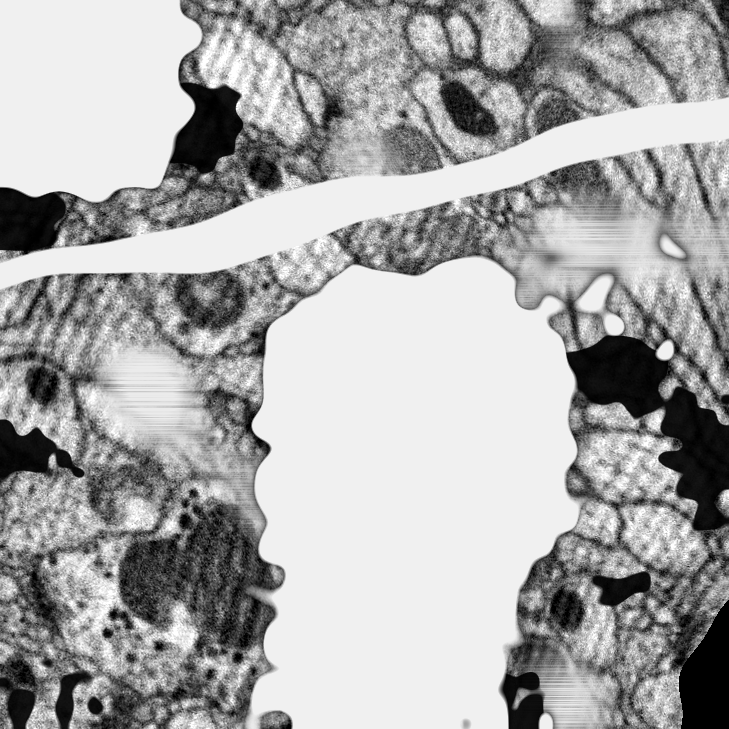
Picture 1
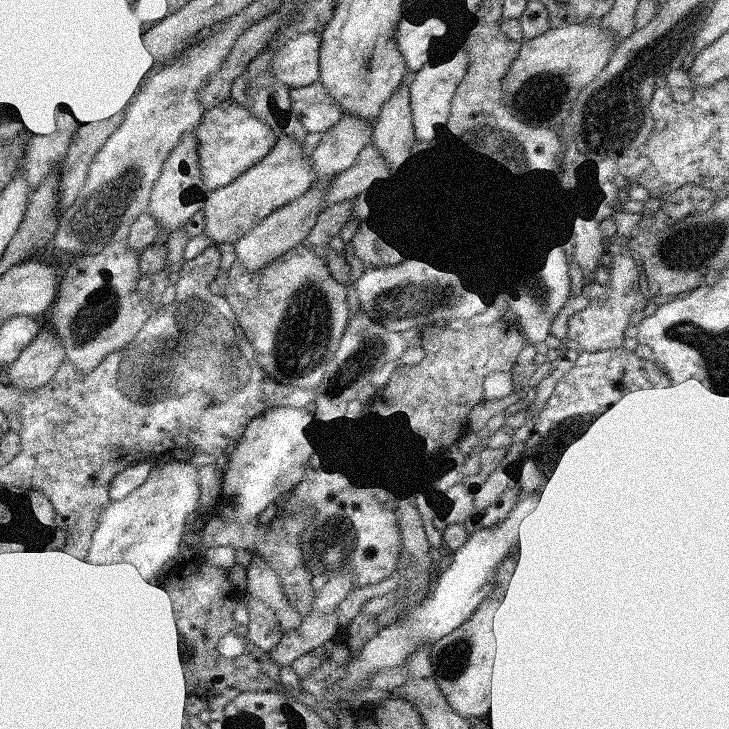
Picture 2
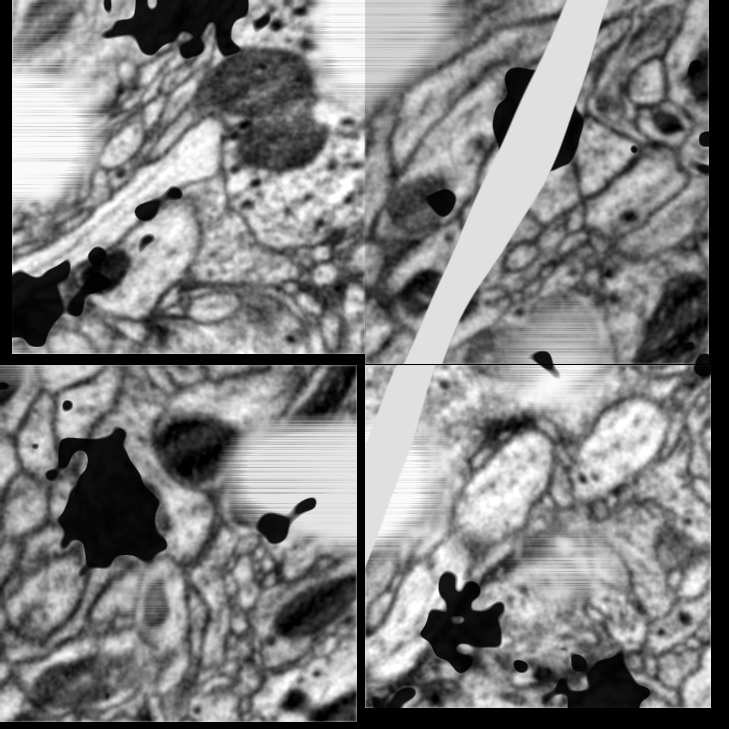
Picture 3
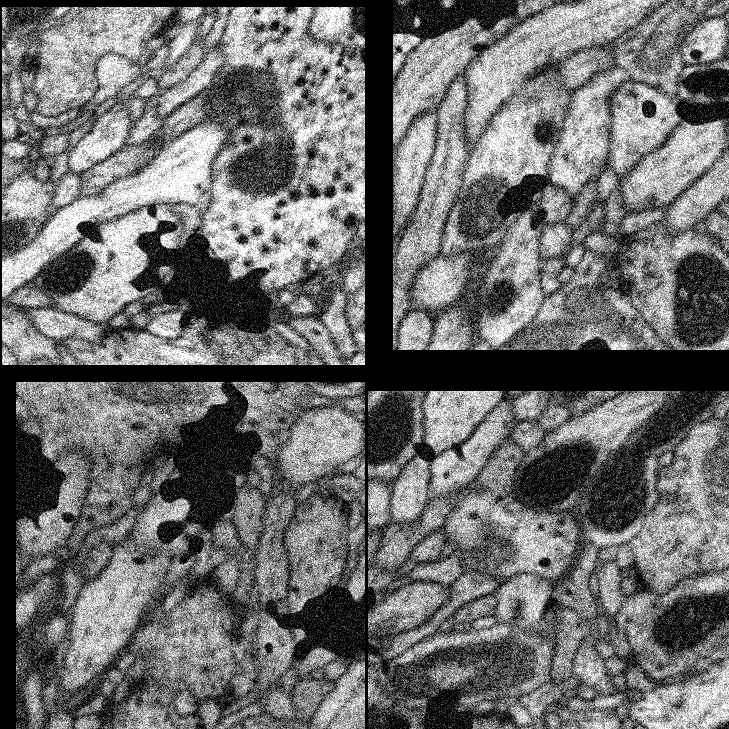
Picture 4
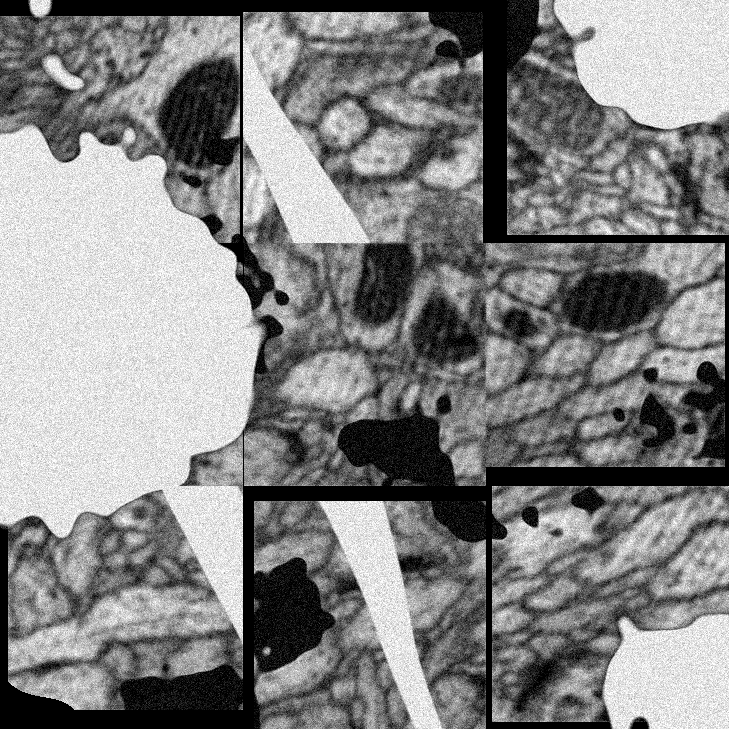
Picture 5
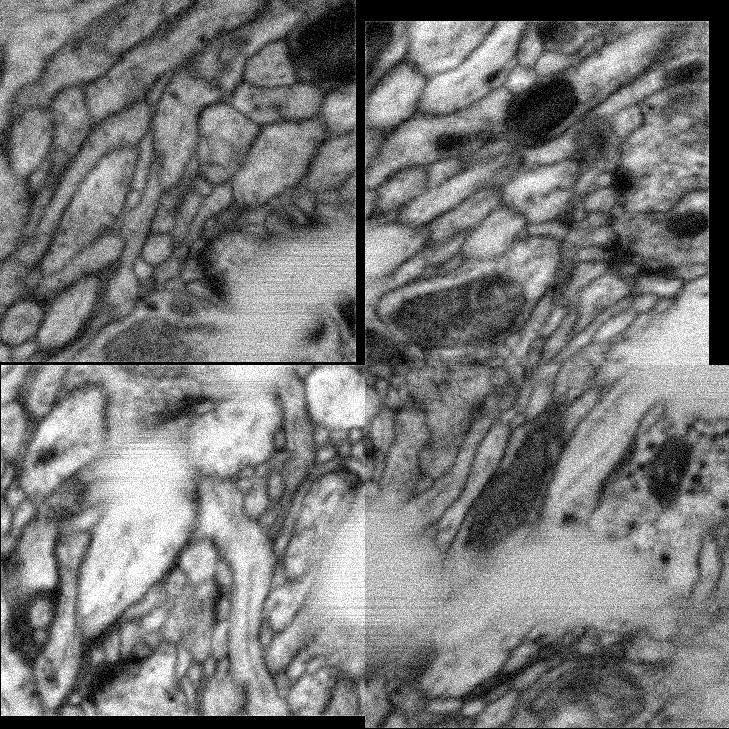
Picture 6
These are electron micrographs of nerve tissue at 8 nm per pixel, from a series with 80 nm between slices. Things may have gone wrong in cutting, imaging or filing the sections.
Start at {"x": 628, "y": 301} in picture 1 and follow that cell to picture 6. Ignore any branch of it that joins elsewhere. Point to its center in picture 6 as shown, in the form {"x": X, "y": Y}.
{"x": 224, "y": 132}

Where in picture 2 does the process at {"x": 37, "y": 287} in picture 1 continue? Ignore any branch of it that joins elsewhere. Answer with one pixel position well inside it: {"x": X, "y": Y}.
{"x": 395, "y": 721}

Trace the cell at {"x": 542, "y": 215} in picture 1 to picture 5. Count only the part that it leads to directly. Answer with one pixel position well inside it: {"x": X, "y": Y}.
{"x": 659, "y": 531}

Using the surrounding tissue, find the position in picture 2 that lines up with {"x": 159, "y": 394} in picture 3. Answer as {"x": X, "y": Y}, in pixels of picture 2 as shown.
{"x": 514, "y": 51}

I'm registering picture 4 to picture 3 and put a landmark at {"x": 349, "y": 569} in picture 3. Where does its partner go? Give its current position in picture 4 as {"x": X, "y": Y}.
{"x": 714, "y": 589}

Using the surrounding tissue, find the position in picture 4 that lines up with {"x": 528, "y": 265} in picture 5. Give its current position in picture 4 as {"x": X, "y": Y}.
{"x": 699, "y": 25}

